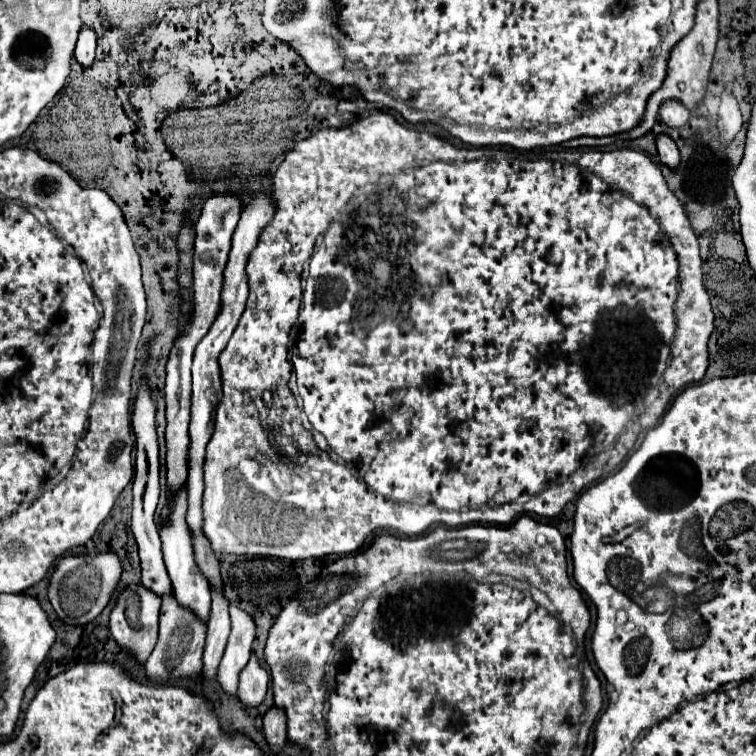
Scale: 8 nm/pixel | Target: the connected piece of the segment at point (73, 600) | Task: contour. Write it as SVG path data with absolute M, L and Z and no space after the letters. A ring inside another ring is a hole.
M100 553L94 557L88 555L62 557L50 579L50 587L48 587L50 603L64 623L70 625L90 623L108 605L110 595L114 593L114 587L120 579L120 573L122 573L122 565L114 553Z

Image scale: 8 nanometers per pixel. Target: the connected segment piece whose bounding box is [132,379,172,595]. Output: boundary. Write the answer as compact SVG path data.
M142 379L138 393L134 397L132 405L132 425L136 433L136 473L134 473L134 511L132 511L132 533L138 541L140 549L140 563L142 563L142 583L150 587L156 595L166 595L170 593L170 577L166 573L164 561L162 561L162 551L160 551L160 539L158 539L158 529L154 521L154 511L158 505L160 497L160 483L158 483L158 473L160 473L160 457L158 457L158 437L156 437L156 403L152 399L148 381Z

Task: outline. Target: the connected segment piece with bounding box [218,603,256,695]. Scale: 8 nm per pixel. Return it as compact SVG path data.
M230 603L230 619L232 619L232 633L228 637L228 645L224 657L218 667L218 681L226 693L236 693L238 689L238 673L242 671L244 663L250 659L252 641L256 637L256 623L244 609Z

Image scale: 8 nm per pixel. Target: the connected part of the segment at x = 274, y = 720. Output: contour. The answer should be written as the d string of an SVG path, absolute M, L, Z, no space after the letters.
M272 705L264 715L264 735L272 749L280 749L286 741L286 713L282 707Z

